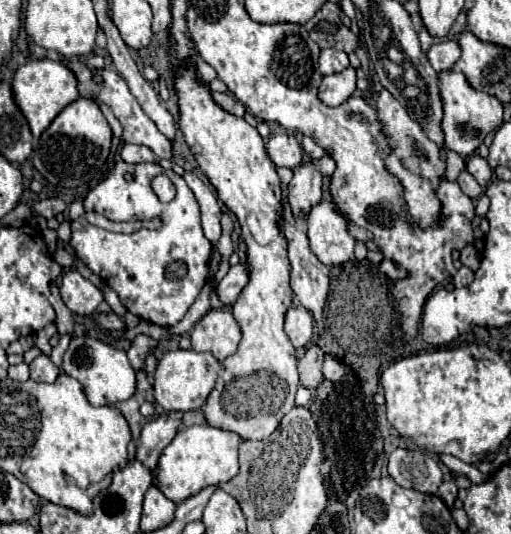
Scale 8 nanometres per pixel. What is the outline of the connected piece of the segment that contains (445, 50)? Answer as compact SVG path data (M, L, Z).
M443 41L435 43L427 51L427 59L435 71L451 69L453 63L459 59L459 45L455 41Z

